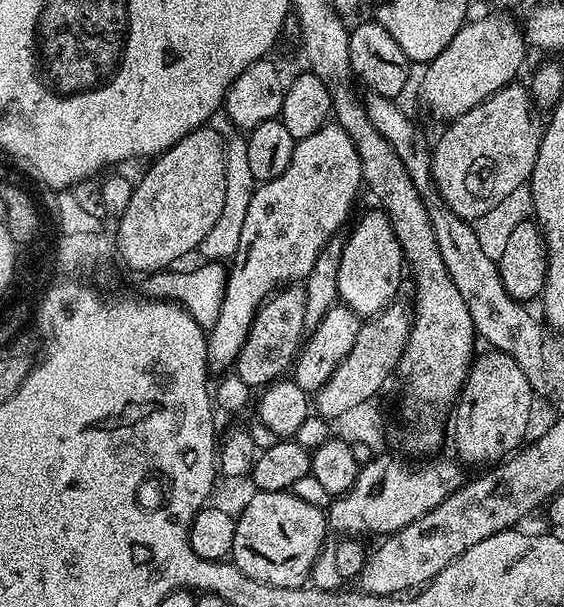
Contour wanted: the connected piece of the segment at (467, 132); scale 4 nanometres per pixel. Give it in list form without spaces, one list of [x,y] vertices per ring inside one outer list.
[[[509,84],[497,94],[492,94],[470,112],[452,119],[443,127],[440,139],[432,146],[432,175],[434,184],[440,190],[442,200],[460,218],[477,220],[496,210],[520,185],[532,176],[534,160],[538,160],[538,148],[542,133],[542,122],[536,119],[538,113],[529,87]]]

